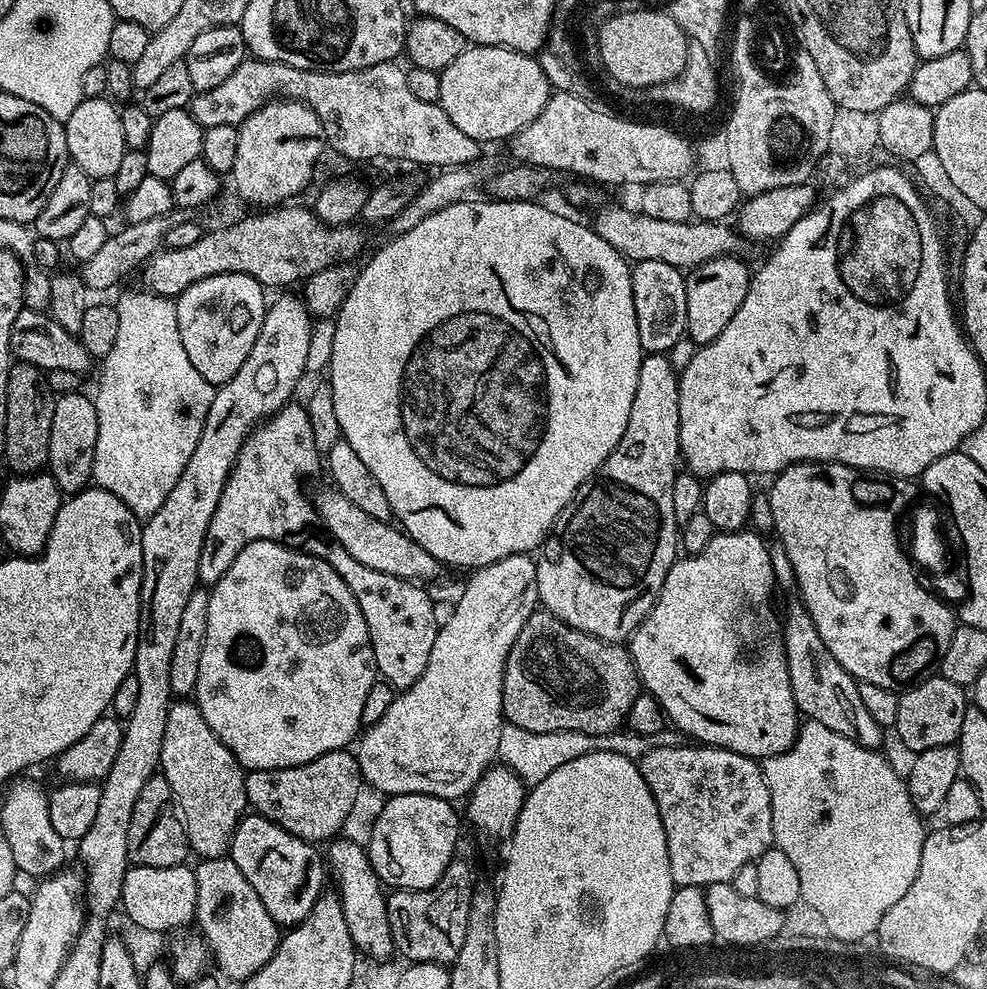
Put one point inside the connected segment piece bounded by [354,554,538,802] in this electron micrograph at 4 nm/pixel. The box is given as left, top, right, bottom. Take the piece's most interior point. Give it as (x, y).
(439, 736)

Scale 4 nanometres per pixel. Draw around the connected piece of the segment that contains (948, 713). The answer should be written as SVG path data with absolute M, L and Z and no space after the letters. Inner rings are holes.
M939 674L929 675L899 693L898 718L894 735L915 754L955 745L962 734L962 718L970 706L965 689Z

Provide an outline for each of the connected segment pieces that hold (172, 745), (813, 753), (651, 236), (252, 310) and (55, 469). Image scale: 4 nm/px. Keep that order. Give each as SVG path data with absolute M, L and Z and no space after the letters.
M188 698L177 699L168 711L166 735L162 738L159 771L170 782L176 795L176 806L188 835L188 846L197 857L209 860L225 855L231 849L232 835L240 817L249 807L246 798L245 769L226 746L206 726L202 710Z
M805 719L801 723L800 733L796 736L796 741L792 743L790 750L786 750L782 754L763 757L762 760L766 786L770 790L770 806L774 822L772 839L775 847L780 848L782 854L786 854L786 858L790 858L790 862L794 862L794 870L798 870L798 882L803 894L808 900L811 900L812 904L816 905L816 908L820 909L820 912L824 913L828 926L838 936L855 937L868 932L880 918L880 913L884 912L889 905L898 902L898 898L902 898L902 894L906 894L906 890L910 890L910 882L914 882L914 878L918 874L918 866L922 862L922 846L926 835L925 821L916 811L914 802L910 798L905 777L901 773L900 776L896 773L895 766L882 753L883 751L867 748L848 737L843 737L840 733L834 733L829 727L822 726L820 722Z
M600 208L596 212L596 217L590 220L590 226L614 250L618 250L621 256L629 262L645 260L646 262L666 262L670 266L681 270L691 270L700 264L710 262L715 256L739 253L742 237L735 227L727 228L729 225L715 220L693 219L691 222L662 222L658 218L650 218L644 212L628 208Z
M224 273L194 282L175 297L178 310L178 334L186 346L186 358L194 362L194 370L213 386L230 382L238 374L242 362L254 346L254 338L262 330L266 311L266 288L252 277L240 273Z
M83 391L66 392L56 396L54 406L54 422L50 425L50 450L48 451L47 471L54 478L61 493L71 494L81 492L89 487L92 480L92 467L94 466L94 450L98 446L98 410L95 399L91 395L84 396Z

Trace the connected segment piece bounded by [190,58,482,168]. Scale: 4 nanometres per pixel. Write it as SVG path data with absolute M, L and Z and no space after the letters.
M246 58L221 84L214 86L214 90L197 92L193 95L190 105L192 117L203 128L210 126L238 126L250 114L257 112L269 100L287 98L301 100L314 114L318 114L318 122L322 122L324 139L327 147L332 148L340 156L348 160L376 160L385 156L388 160L408 160L423 167L432 167L430 157L430 132L448 132L448 168L457 168L463 164L472 164L481 159L481 141L470 138L470 134L462 134L454 122L448 124L450 116L446 114L438 102L420 101L414 94L410 94L406 87L406 71L399 68L399 63L375 64L349 72L303 72L300 68L286 66L282 62L273 60L257 60Z

